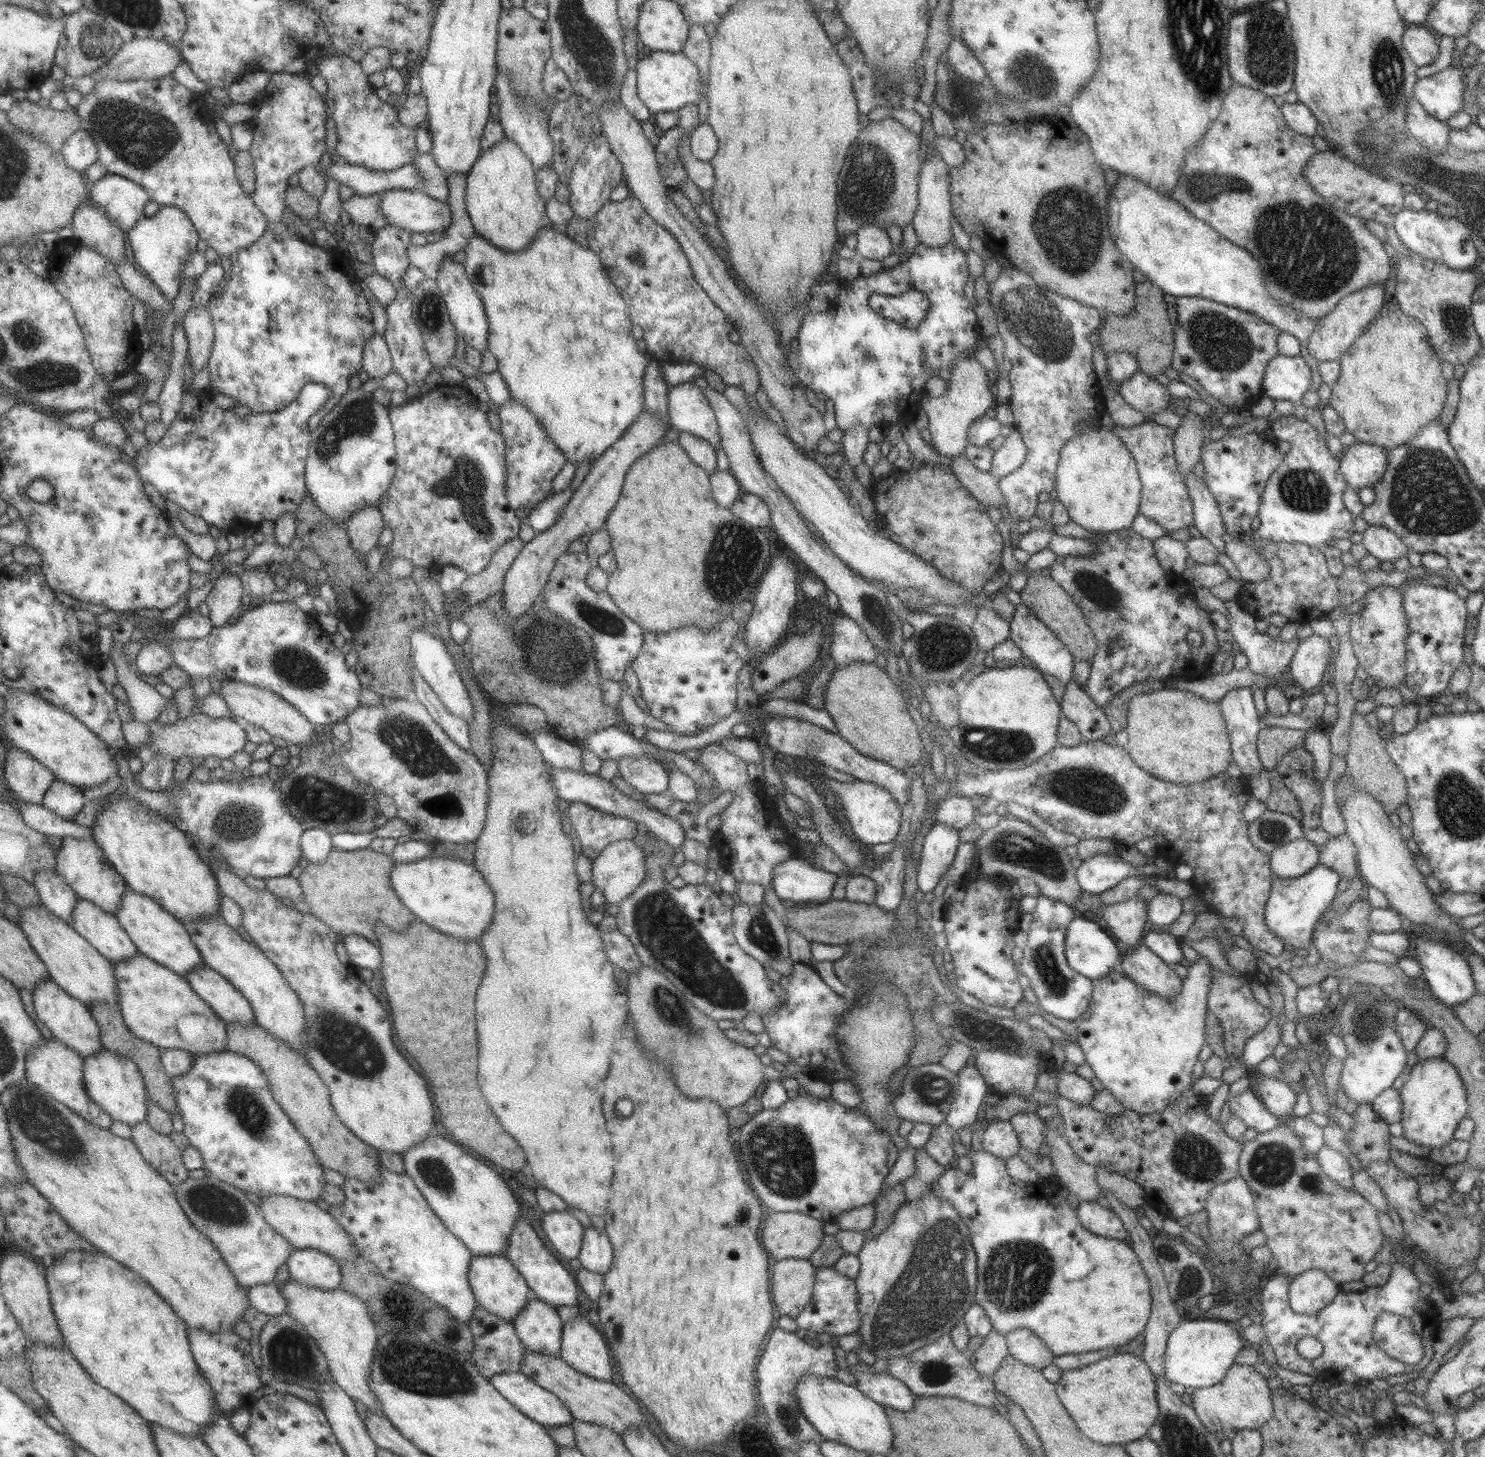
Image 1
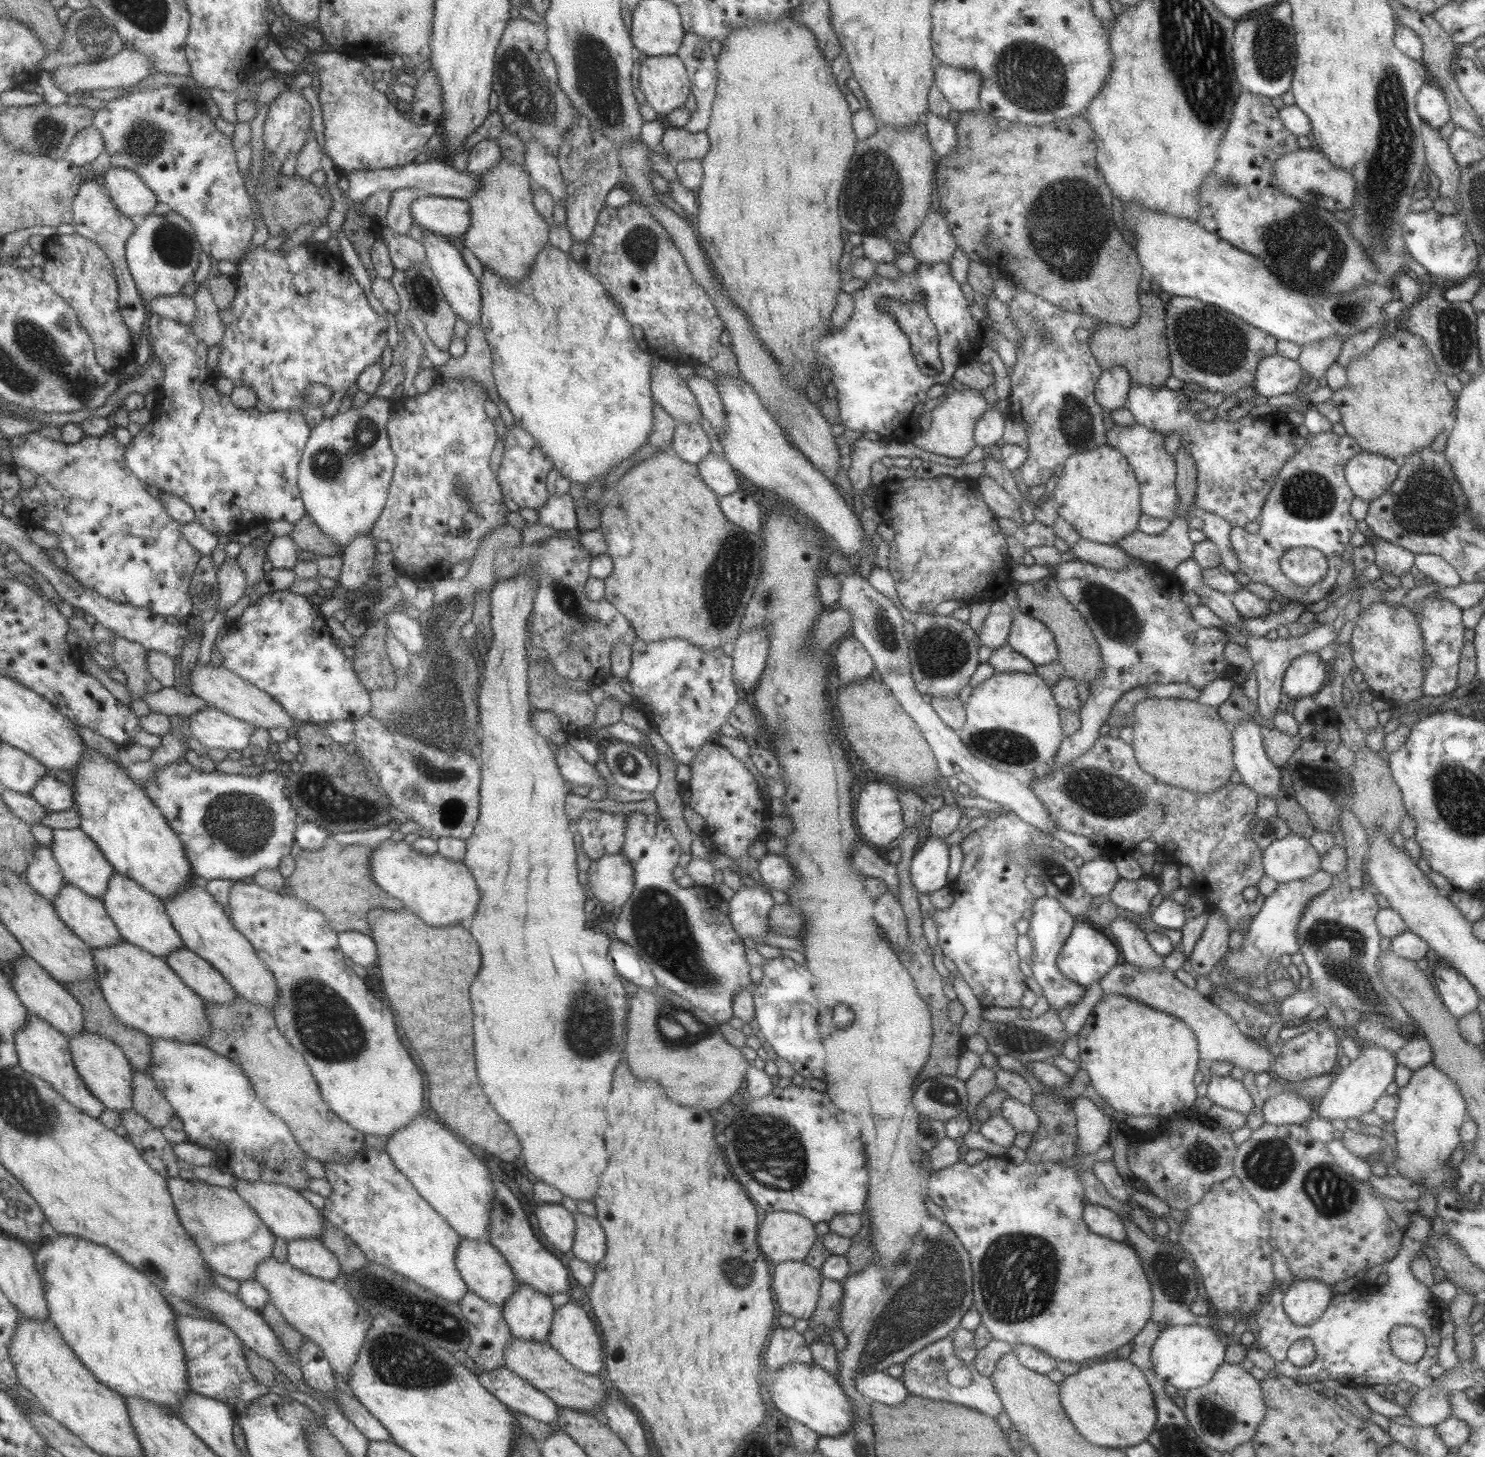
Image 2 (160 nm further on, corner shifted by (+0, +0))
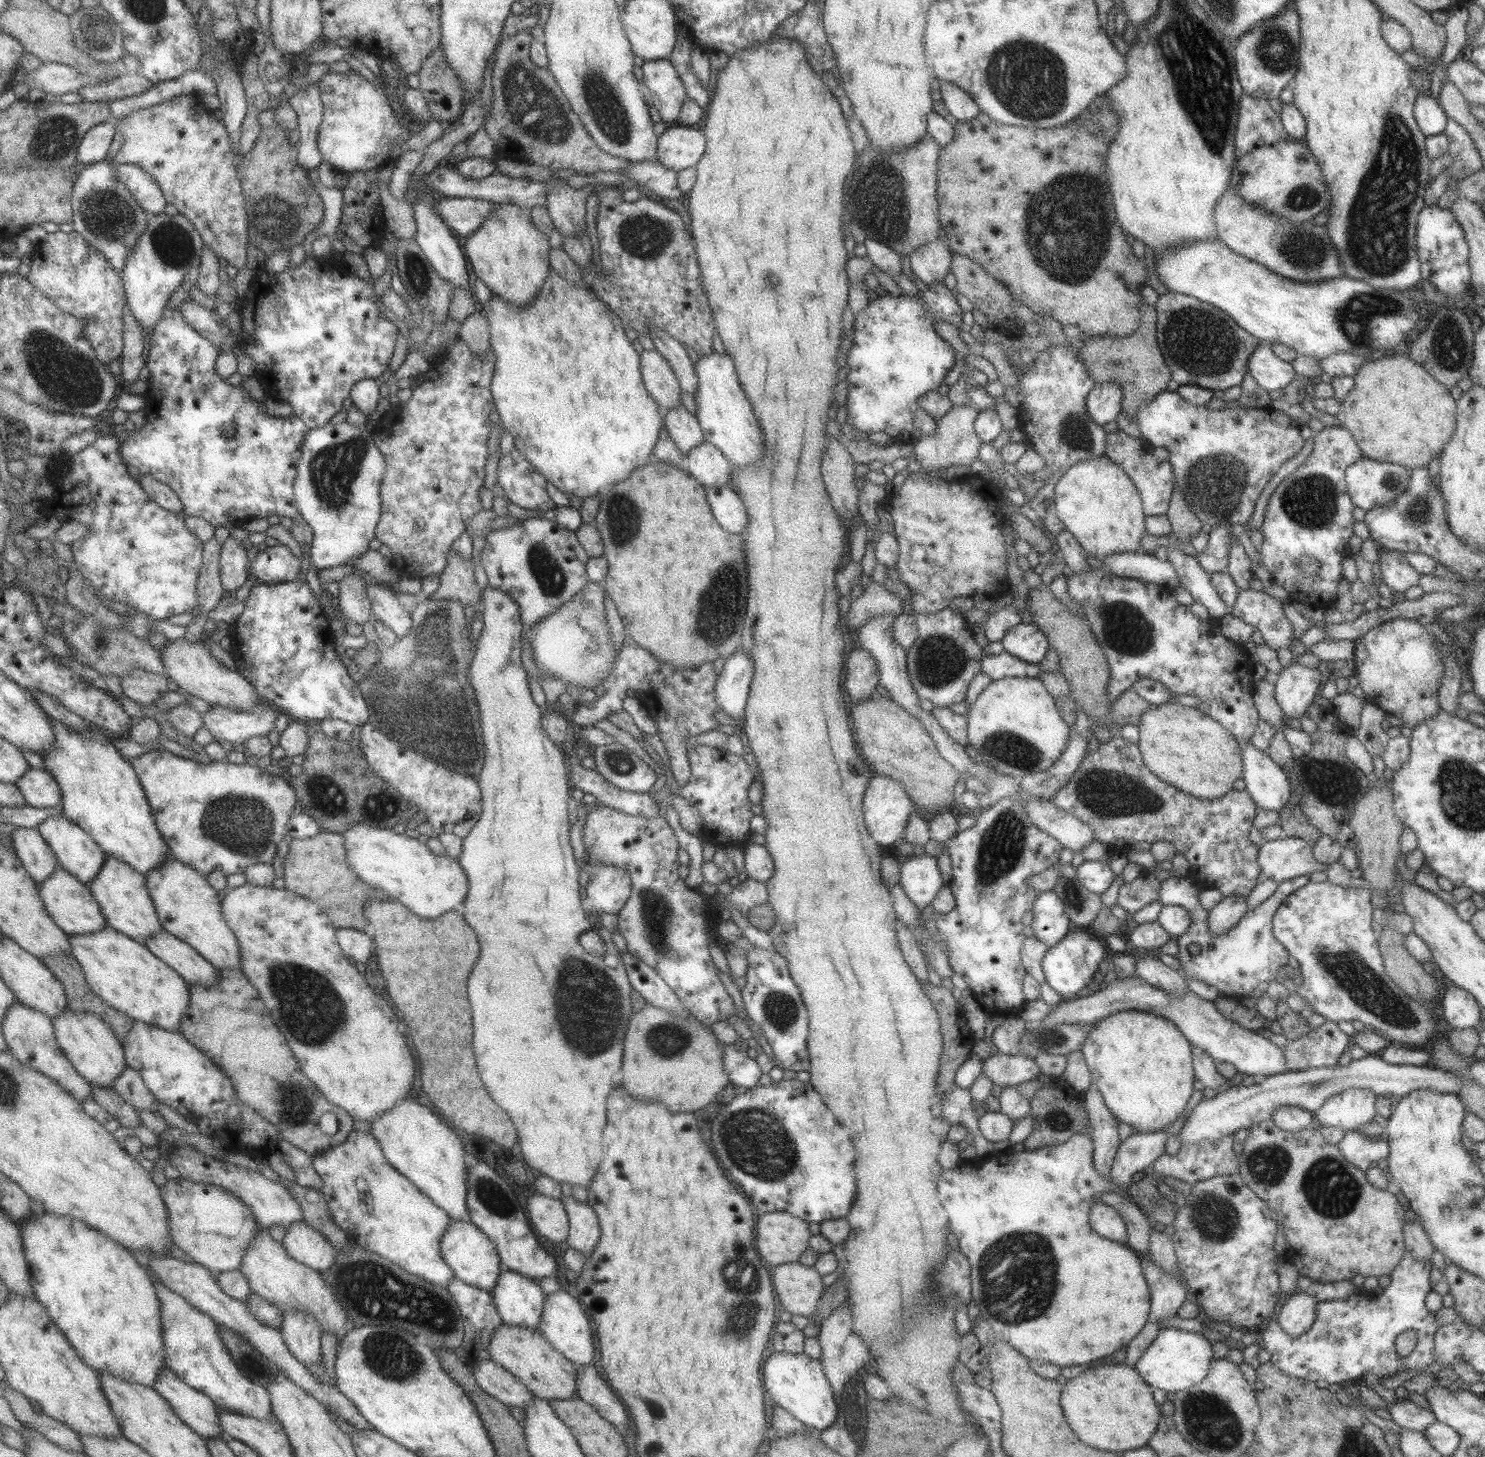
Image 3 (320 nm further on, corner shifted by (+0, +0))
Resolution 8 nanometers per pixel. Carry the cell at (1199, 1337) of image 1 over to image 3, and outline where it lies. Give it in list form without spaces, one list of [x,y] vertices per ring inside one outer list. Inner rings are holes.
[[[1160,1328],[1151,1345],[1139,1356],[1139,1360],[1132,1368],[1153,1390],[1176,1393],[1199,1384],[1209,1372],[1209,1363],[1212,1360],[1211,1342],[1200,1333],[1175,1328]]]

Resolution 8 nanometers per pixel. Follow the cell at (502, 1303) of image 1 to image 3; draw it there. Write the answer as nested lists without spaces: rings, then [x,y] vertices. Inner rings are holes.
[[[450,1219],[438,1240],[438,1251],[441,1260],[453,1271],[457,1279],[465,1284],[490,1292],[497,1275],[503,1269],[494,1244],[469,1221]]]

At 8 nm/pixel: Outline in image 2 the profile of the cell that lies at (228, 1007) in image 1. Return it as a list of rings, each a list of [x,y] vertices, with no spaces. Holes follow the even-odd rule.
[[[178,948],[165,959],[204,1002],[231,1004],[235,1000],[234,987],[222,973],[191,949]]]

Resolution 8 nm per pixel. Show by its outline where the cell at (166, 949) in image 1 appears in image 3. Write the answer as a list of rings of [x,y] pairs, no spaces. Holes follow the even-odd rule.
[[[108,856],[107,864],[103,865],[102,872],[99,872],[99,878],[89,886],[95,899],[101,905],[108,925],[113,926],[118,932],[123,932],[123,934],[144,943],[147,938],[165,930],[161,925],[158,908],[151,897],[146,876],[137,872],[135,868],[131,868],[131,865],[125,864],[123,860]]]

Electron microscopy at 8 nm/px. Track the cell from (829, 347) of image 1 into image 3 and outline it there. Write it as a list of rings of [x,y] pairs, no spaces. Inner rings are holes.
[[[934,282],[933,284],[927,285],[927,291],[919,291],[919,299],[915,299],[913,296],[909,297],[905,293],[897,296],[892,296],[887,293],[884,296],[878,296],[877,299],[869,301],[867,306],[861,312],[858,312],[854,317],[852,345],[849,347],[849,353],[846,359],[846,364],[849,366],[849,372],[846,371],[846,373],[849,374],[849,376],[847,376],[846,423],[852,427],[852,429],[865,432],[867,435],[871,434],[872,432],[885,432],[892,440],[894,440],[894,442],[904,444],[915,444],[921,437],[934,434],[935,420],[933,420],[933,418],[931,418],[927,412],[921,409],[921,406],[919,405],[919,399],[921,398],[921,394],[927,394],[929,390],[935,390],[939,387],[939,385],[942,384],[943,377],[945,374],[947,374],[947,372],[949,372],[949,370],[951,370],[951,367],[953,366],[954,348],[949,343],[945,342],[934,331],[933,319],[925,315],[925,308],[929,308],[929,312],[931,312],[933,318],[937,318],[938,321],[951,323],[955,327],[958,327],[961,324],[963,313],[957,305],[954,291],[947,289],[942,282]]]

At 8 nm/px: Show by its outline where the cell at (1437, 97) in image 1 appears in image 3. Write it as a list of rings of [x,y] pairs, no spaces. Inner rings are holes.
[[[1430,94],[1417,95],[1412,113],[1419,130],[1425,136],[1442,133],[1448,119],[1438,101]]]

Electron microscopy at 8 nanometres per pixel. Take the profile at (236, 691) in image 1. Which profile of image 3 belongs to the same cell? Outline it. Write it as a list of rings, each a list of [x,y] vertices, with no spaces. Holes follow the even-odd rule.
[[[185,638],[169,640],[161,651],[167,675],[181,690],[195,698],[201,698],[210,706],[221,705],[243,710],[264,700],[255,693],[254,686],[246,677],[239,675],[237,671],[231,672],[227,669],[209,653],[203,642],[188,643]]]

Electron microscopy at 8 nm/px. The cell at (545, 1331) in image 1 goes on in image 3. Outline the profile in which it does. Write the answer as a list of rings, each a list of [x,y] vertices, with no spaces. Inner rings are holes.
[[[503,1268],[490,1295],[503,1323],[537,1328],[545,1295],[530,1276]]]

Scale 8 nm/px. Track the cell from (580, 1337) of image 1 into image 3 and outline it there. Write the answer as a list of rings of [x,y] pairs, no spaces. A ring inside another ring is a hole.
[[[556,1290],[544,1296],[543,1310],[536,1328],[547,1340],[547,1343],[557,1350],[569,1362],[577,1367],[587,1366],[591,1363],[594,1350],[589,1326],[589,1316],[583,1306],[574,1297],[574,1294],[565,1290]]]

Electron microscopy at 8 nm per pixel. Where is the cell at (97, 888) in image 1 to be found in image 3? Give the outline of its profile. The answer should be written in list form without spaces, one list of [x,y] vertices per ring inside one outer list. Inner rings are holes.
[[[67,815],[52,816],[44,820],[38,831],[48,840],[49,846],[56,852],[58,862],[62,868],[69,870],[75,878],[88,885],[99,878],[103,865],[107,864],[108,854],[103,850],[102,845],[91,836],[84,828],[81,828],[75,821]]]

